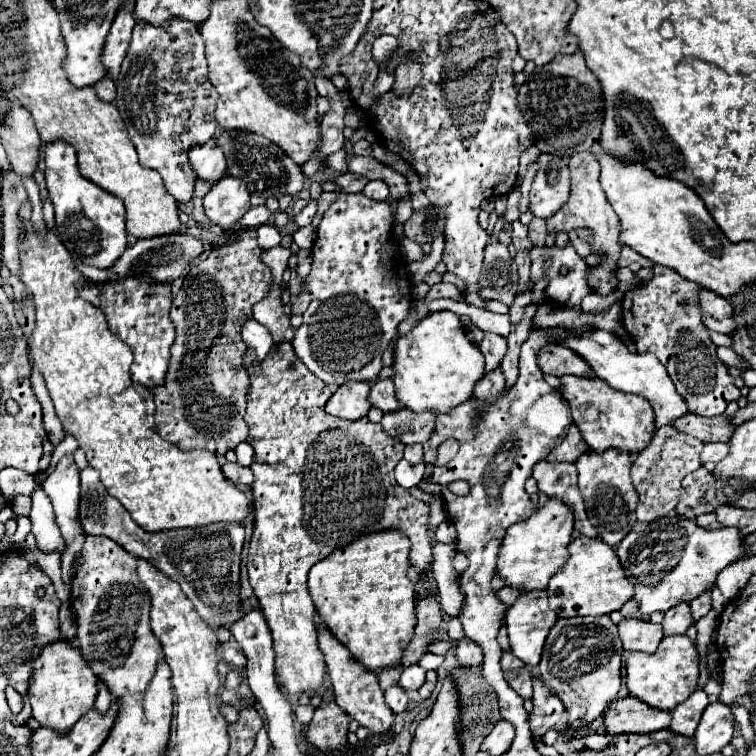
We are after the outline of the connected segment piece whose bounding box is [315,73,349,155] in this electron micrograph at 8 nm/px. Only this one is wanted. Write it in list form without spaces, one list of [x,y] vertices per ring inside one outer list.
[[[315,75],[315,85],[317,85],[317,93],[321,97],[327,97],[331,101],[331,109],[329,113],[321,119],[321,147],[319,153],[321,155],[331,155],[335,151],[339,151],[343,147],[343,115],[345,115],[345,103],[347,103],[347,93],[339,91],[325,75]]]

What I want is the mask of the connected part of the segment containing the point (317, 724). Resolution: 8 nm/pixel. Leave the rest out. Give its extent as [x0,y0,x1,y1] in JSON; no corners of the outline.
[307,691,349,751]

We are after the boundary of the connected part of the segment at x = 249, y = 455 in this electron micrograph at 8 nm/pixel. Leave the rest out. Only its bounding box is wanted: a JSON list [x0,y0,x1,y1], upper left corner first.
[235,443,253,467]

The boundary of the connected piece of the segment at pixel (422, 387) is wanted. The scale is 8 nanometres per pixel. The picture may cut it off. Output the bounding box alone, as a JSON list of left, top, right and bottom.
[395,311,485,413]

